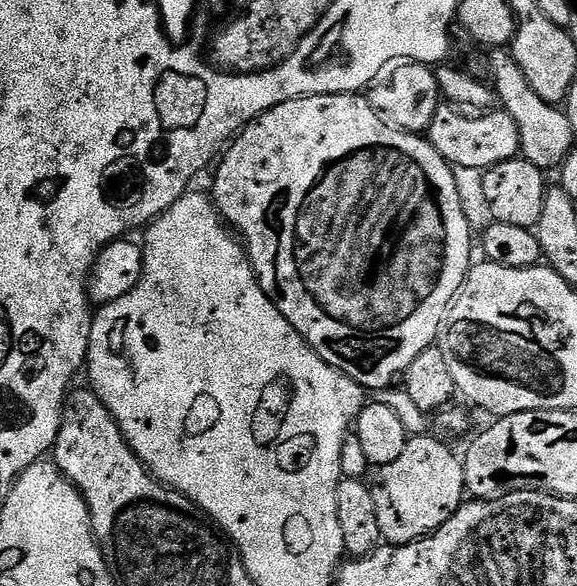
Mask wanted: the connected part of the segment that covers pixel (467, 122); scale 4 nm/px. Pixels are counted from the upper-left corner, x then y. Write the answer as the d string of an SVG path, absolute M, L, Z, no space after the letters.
M440 106L425 131L425 138L445 158L447 163L459 168L486 170L501 162L509 162L520 155L521 134L517 122L502 110L487 110L482 114L464 114L455 106Z

